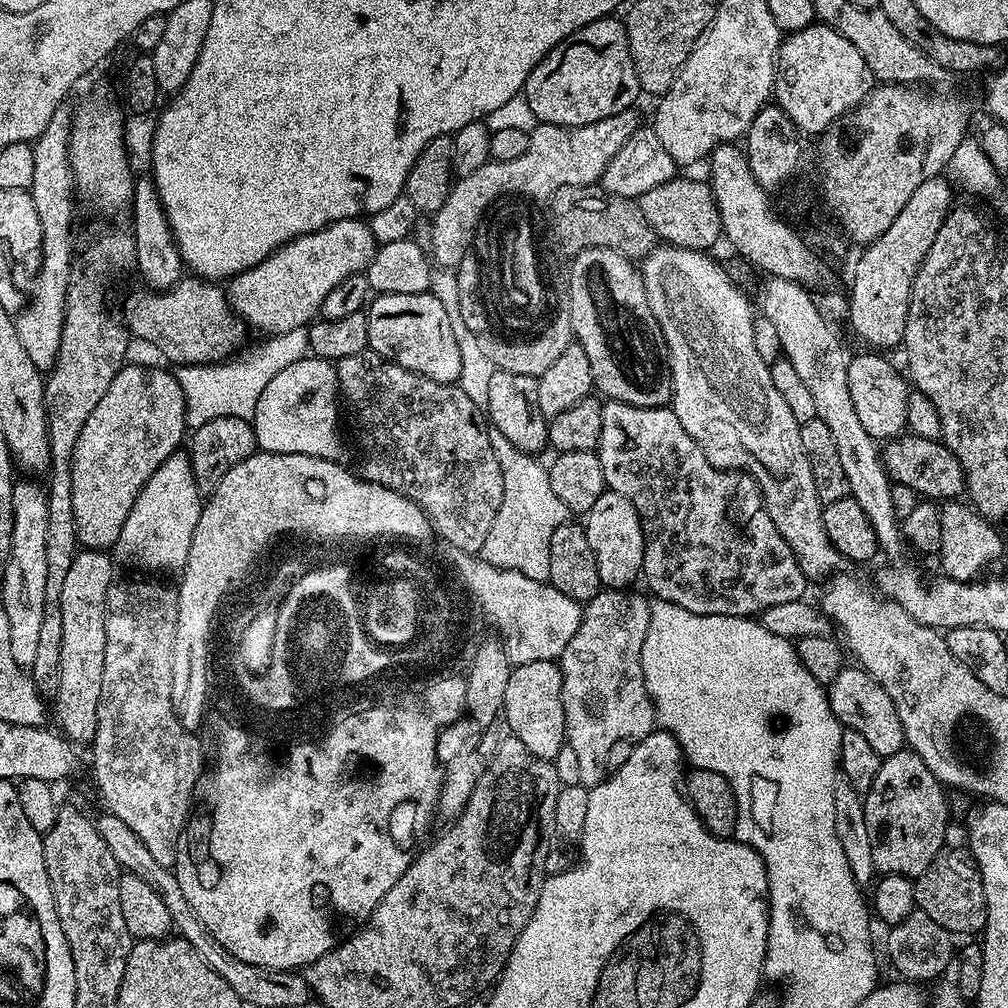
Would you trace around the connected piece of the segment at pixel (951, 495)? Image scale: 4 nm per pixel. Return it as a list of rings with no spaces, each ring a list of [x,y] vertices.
[[[901,435],[882,448],[884,468],[893,484],[910,486],[910,490],[933,502],[952,502],[965,495],[964,471],[956,455],[940,440]]]

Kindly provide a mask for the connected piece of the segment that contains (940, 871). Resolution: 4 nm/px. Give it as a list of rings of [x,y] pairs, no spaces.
[[[945,850],[938,853],[934,862],[926,866],[924,873],[915,877],[914,883],[917,909],[925,912],[930,918],[934,918],[938,926],[942,926],[947,932],[953,934],[959,934],[959,932],[983,933],[988,921],[986,894],[982,886],[980,871],[977,870],[975,860],[967,851]]]

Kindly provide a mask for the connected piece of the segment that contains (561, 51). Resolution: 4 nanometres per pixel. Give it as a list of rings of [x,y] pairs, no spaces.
[[[605,18],[582,26],[574,34],[567,36],[561,44],[551,48],[546,58],[542,58],[542,62],[538,62],[538,66],[534,66],[534,70],[528,75],[522,94],[526,102],[530,102],[530,110],[534,110],[539,123],[573,128],[602,122],[602,118],[610,118],[633,107],[635,96],[640,90],[623,19]]]

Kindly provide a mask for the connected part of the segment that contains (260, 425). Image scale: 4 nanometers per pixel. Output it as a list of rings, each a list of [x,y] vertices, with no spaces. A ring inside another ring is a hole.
[[[305,358],[286,366],[286,370],[270,378],[252,415],[250,423],[256,435],[257,449],[339,461],[344,452],[340,445],[339,396],[340,383],[333,361]]]

